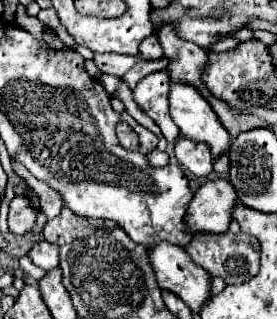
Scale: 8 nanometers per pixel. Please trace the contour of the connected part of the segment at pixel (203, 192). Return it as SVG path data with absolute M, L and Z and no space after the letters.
M227 179L207 181L195 191L185 223L191 231L225 233L229 229L233 207L237 203L237 193Z

